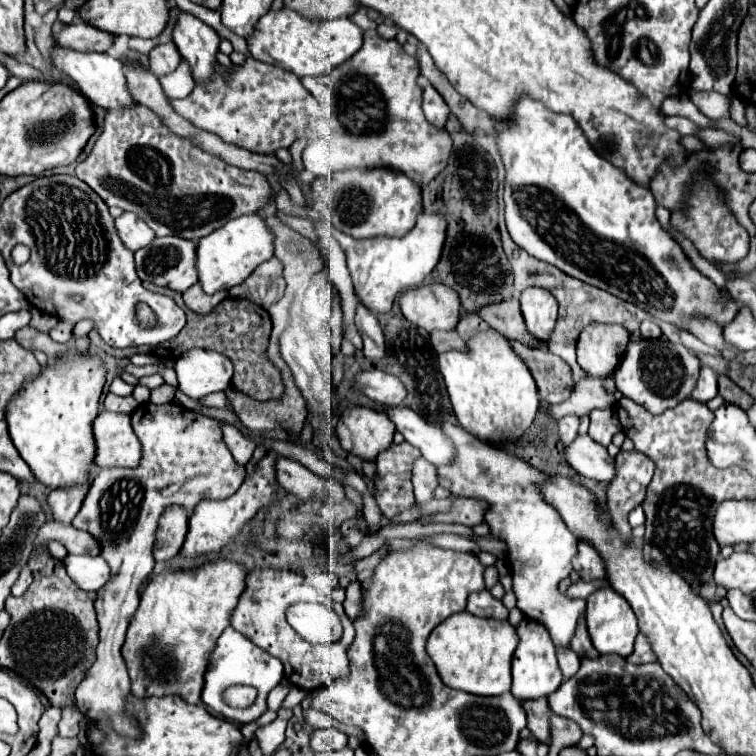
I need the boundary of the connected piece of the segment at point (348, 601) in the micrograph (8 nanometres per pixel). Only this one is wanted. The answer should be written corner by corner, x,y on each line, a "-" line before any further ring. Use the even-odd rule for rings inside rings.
357,580
347,586
347,598
343,602
343,608
351,620
359,618
359,614
361,614
361,584

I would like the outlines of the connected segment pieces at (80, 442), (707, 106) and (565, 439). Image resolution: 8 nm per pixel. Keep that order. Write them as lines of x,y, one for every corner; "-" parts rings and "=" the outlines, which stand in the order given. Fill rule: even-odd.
63,354
53,366
43,370
33,382
25,386
9,404
7,410
7,424
9,434
19,450
21,458
29,464
33,476
51,492
57,488
69,488
85,484
95,474
95,438
93,438
93,420
99,414
99,398
105,384
105,368
97,356
89,354
=
699,92
693,94
693,104
705,114
709,120
723,120
731,118
731,98
717,94
717,92
=
569,414
569,416
563,416
559,422
559,436
561,436
561,442
567,446
575,440
577,436
577,428
579,428
579,416
575,414

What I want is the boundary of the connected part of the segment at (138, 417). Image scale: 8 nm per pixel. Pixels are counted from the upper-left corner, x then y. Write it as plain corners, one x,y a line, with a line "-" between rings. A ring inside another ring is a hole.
151,402
139,404
131,414
131,426
143,446
143,458
141,458
139,468
133,468
133,470
131,468
123,468
123,470
101,468
89,486
89,492
83,500
79,514
73,520
75,528
89,532
99,542
101,556
111,566
111,580
97,592
97,600
95,600
97,620
99,620
99,628
101,628
97,660
91,666
91,670
87,672
85,680
79,684
75,698
77,698
77,708
87,718
91,718
95,722
105,722
113,732
117,732
123,738
141,738
137,720
125,712
125,702
127,702
127,696
131,690
129,690
129,674
127,674
125,662
121,658
121,646
125,642
125,632
127,632
129,620
139,606
141,588
143,588
143,584
147,584
147,580
153,572
153,566
155,566
153,544
155,544
159,518
169,506
181,506
181,508
185,508
187,516
191,516
193,508
201,500
229,498
245,480
245,468
233,460
229,448
225,446
219,420
203,416
203,414
199,420
199,414
189,412
189,410
183,412
183,406
179,406
177,402
169,402
169,404
161,404
161,406
155,406

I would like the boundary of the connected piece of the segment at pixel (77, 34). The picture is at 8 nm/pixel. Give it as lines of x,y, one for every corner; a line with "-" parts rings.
85,22
61,24
61,30
55,34
55,44
77,52
109,52
113,44
113,36

